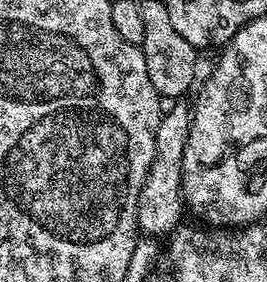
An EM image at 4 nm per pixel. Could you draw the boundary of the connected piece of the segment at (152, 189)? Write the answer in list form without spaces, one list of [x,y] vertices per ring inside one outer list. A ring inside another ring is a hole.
[[[177,100],[173,106],[161,115],[159,132],[155,132],[155,160],[151,160],[151,168],[147,172],[147,180],[143,184],[143,192],[139,192],[139,208],[137,209],[137,228],[142,235],[150,239],[168,236],[182,225],[181,210],[186,209],[185,200],[181,197],[181,181],[183,172],[183,148],[187,148],[187,136],[191,128],[191,106],[188,101]]]

